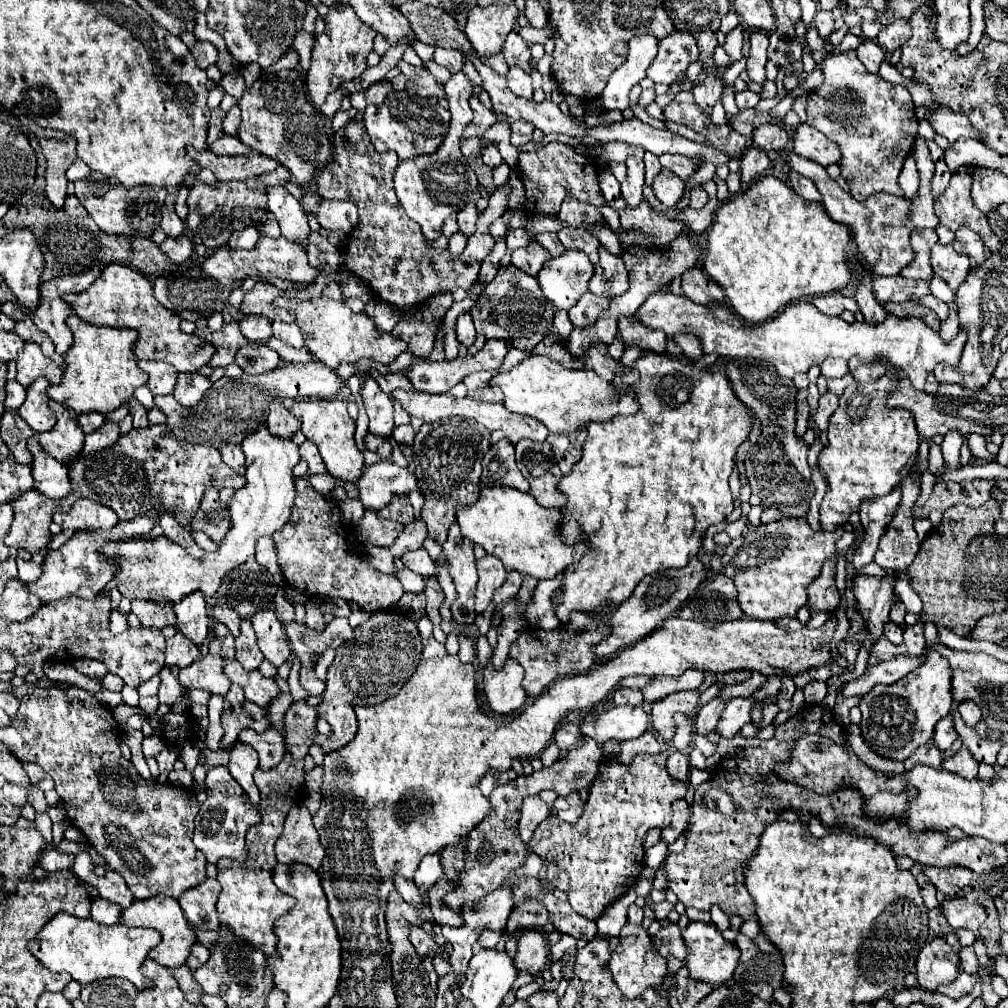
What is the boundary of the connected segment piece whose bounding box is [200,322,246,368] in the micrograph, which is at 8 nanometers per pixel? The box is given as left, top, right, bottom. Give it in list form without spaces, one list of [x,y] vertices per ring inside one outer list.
[[[238,322],[224,324],[220,332],[208,332],[208,330],[200,330],[200,332],[202,332],[202,338],[216,348],[212,360],[208,362],[212,368],[218,368],[218,366],[226,368],[228,364],[232,364],[238,348],[246,344],[246,338],[242,338],[240,334]]]

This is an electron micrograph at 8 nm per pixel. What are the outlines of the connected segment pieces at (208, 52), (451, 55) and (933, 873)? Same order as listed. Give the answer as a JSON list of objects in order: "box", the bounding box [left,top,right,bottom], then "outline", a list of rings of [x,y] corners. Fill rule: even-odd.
[{"box":[192,40,218,68],"outline":[[[196,40],[194,48],[192,48],[192,56],[196,60],[196,64],[200,68],[208,68],[210,64],[216,64],[216,58],[218,58],[218,50],[210,44],[210,42],[200,42]]]},{"box":[434,48,464,74],"outline":[[[436,48],[434,52],[434,62],[444,66],[450,74],[458,74],[464,66],[464,56],[460,50],[446,50],[446,48]]]},{"box":[924,866,972,896],"outline":[[[926,866],[924,876],[936,886],[938,892],[950,896],[956,896],[964,886],[968,886],[972,882],[972,870],[966,870],[962,866],[950,866],[950,868],[932,868]]]}]

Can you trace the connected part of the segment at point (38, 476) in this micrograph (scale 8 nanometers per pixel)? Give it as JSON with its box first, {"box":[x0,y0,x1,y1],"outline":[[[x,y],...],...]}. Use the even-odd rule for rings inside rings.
{"box":[28,436,70,498],"outline":[[[36,436],[28,440],[28,450],[34,456],[32,462],[32,476],[34,488],[48,498],[64,498],[70,494],[70,478],[66,464],[54,460],[46,450],[42,450]]]}

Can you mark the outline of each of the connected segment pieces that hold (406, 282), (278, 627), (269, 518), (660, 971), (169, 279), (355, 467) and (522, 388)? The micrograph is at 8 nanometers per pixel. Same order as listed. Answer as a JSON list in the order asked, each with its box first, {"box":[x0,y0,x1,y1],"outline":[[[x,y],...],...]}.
[{"box":[316,122,508,308],"outline":[[[350,122],[346,128],[338,130],[332,136],[332,144],[332,162],[328,162],[318,172],[316,192],[326,200],[350,200],[358,206],[358,224],[354,226],[346,240],[346,246],[342,248],[344,258],[340,262],[340,270],[346,276],[342,282],[346,284],[350,276],[360,278],[380,300],[390,302],[398,308],[418,306],[440,292],[454,292],[456,288],[470,290],[478,280],[480,262],[494,246],[490,224],[506,210],[508,186],[498,188],[490,196],[490,204],[480,214],[476,232],[468,236],[464,252],[460,256],[452,256],[448,250],[430,248],[426,238],[422,236],[420,226],[402,210],[392,188],[394,170],[400,162],[396,154],[378,154],[374,146],[370,146],[366,128],[358,122]]]},{"box":[250,610,292,668],"outline":[[[258,610],[250,620],[260,652],[272,666],[278,668],[292,654],[290,642],[286,642],[286,634],[282,634],[282,622],[272,610]]]},{"box":[98,426,298,604],"outline":[[[266,426],[258,428],[254,434],[246,436],[242,442],[246,454],[246,486],[236,490],[228,510],[232,514],[232,528],[226,534],[224,542],[218,546],[218,552],[206,554],[204,560],[196,560],[186,554],[186,550],[166,536],[148,538],[148,540],[130,540],[130,542],[108,542],[98,548],[108,560],[116,562],[116,588],[126,598],[152,600],[156,604],[178,602],[186,594],[200,590],[204,596],[214,596],[222,578],[236,566],[244,564],[254,556],[256,540],[274,534],[280,530],[288,518],[294,504],[294,476],[292,468],[298,464],[298,444],[292,440],[274,438]]]},{"box":[608,924,666,998],"outline":[[[626,924],[622,928],[618,940],[620,940],[620,944],[612,952],[608,968],[610,968],[612,978],[614,978],[616,986],[620,988],[620,992],[626,998],[638,998],[648,988],[658,990],[664,984],[664,978],[666,978],[666,960],[662,960],[658,956],[658,952],[652,948],[648,932],[640,924]]]},{"box":[154,238,318,320],"outline":[[[260,238],[254,250],[230,250],[230,248],[218,248],[210,258],[206,258],[198,266],[190,264],[172,264],[168,272],[162,272],[158,278],[154,278],[154,298],[174,314],[178,314],[184,320],[198,320],[198,318],[210,318],[214,312],[222,312],[228,294],[240,286],[246,278],[254,280],[288,280],[296,284],[314,284],[318,276],[318,270],[314,270],[308,264],[308,256],[302,250],[302,246],[294,246],[294,242],[286,242],[286,238]]]},{"box":[290,400,364,482],"outline":[[[302,400],[302,402],[294,402],[294,406],[290,408],[290,412],[300,420],[300,430],[302,434],[312,440],[322,458],[324,464],[328,468],[328,474],[332,474],[334,478],[342,478],[346,482],[358,482],[358,478],[364,472],[364,456],[362,452],[356,448],[354,442],[354,420],[348,416],[346,410],[346,402],[344,400]]]},{"box":[490,356,640,434],"outline":[[[546,356],[524,358],[510,372],[494,376],[490,386],[502,388],[504,406],[510,412],[532,416],[554,434],[572,434],[588,422],[610,420],[616,414],[636,414],[640,408],[632,390],[618,392],[616,396],[616,388],[594,370],[568,370]]]}]

